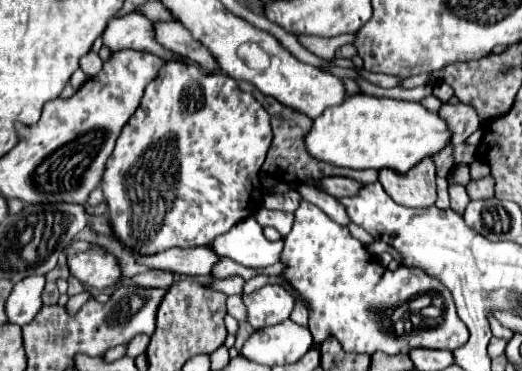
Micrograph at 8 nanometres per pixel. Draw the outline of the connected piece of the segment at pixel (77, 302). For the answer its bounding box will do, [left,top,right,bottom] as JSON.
[67,291,93,313]

